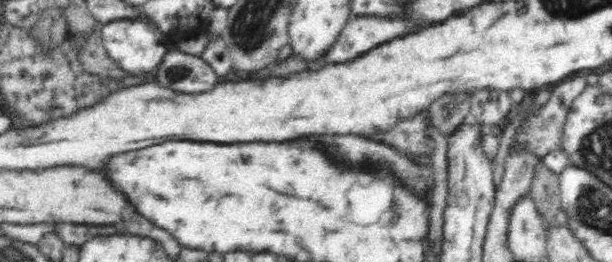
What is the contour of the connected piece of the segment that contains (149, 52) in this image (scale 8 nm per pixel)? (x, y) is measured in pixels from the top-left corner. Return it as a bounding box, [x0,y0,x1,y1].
[97,20,168,81]

